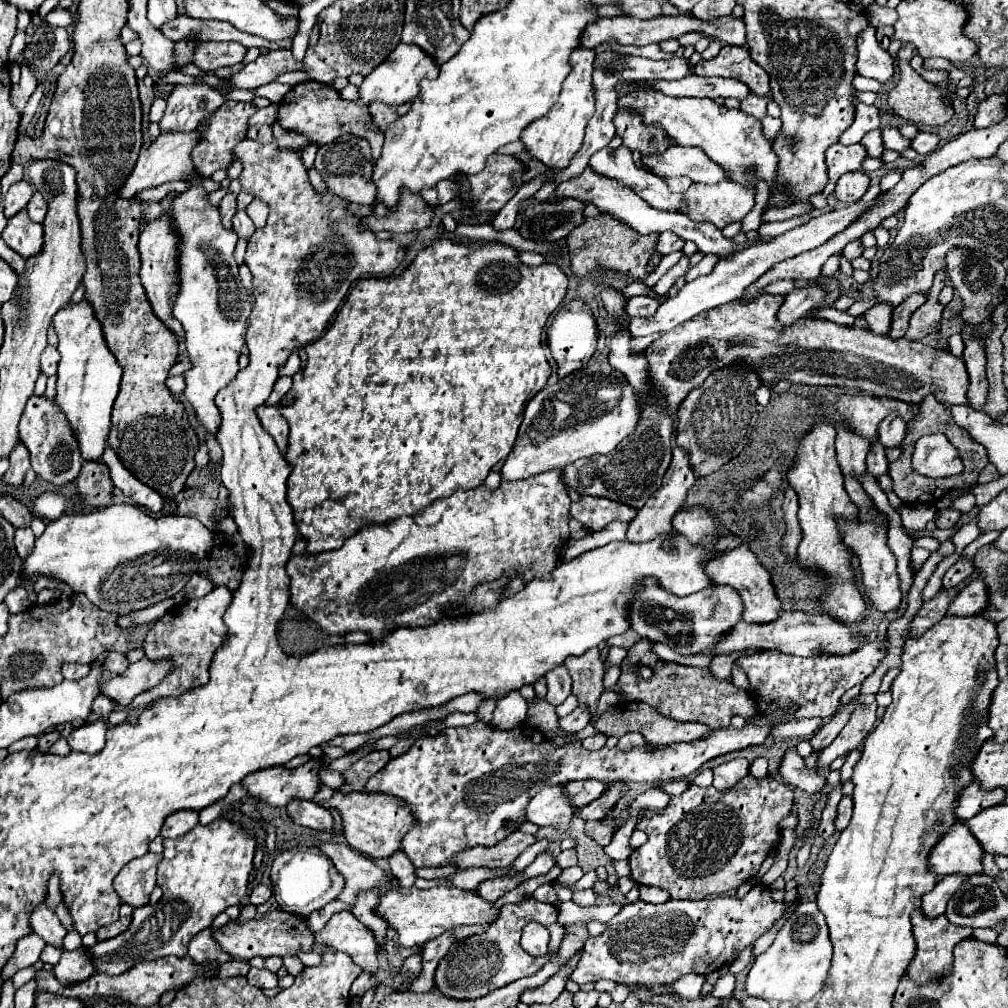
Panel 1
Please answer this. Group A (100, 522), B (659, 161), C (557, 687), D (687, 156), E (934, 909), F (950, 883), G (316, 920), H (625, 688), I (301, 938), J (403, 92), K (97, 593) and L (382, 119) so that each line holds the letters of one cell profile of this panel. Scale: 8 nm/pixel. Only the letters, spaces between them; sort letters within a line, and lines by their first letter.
A K
B D
C
E F
G
H
I
J
L

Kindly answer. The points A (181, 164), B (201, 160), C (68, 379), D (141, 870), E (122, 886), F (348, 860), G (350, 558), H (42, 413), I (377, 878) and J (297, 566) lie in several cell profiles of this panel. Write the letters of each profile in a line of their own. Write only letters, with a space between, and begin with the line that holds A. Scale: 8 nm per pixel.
A
B
C
D E
F I
G J
H

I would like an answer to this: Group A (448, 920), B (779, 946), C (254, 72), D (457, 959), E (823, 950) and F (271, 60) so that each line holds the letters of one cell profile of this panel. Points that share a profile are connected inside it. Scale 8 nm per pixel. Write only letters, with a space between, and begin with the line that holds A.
A
B E
C F
D

